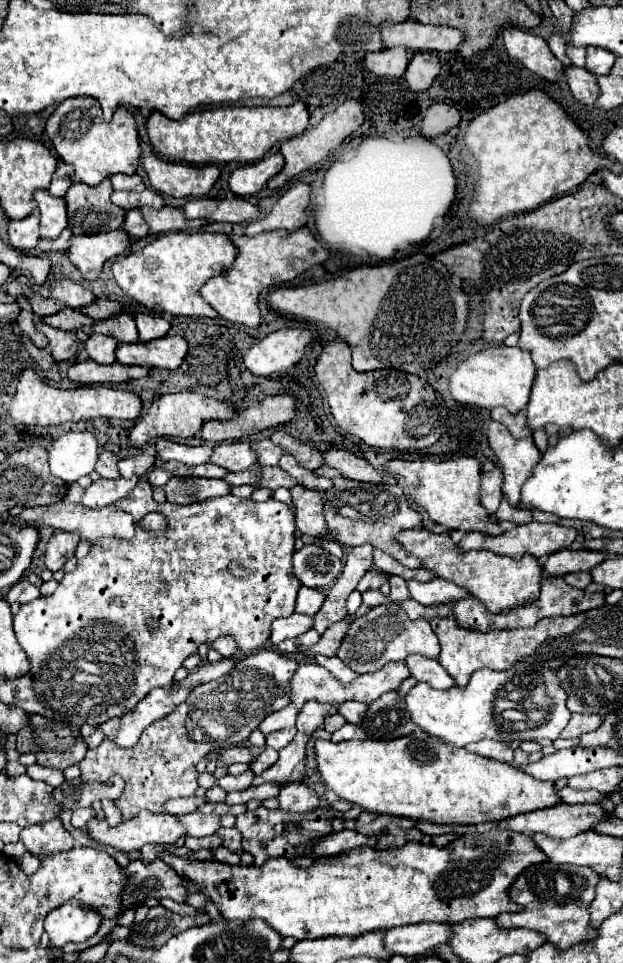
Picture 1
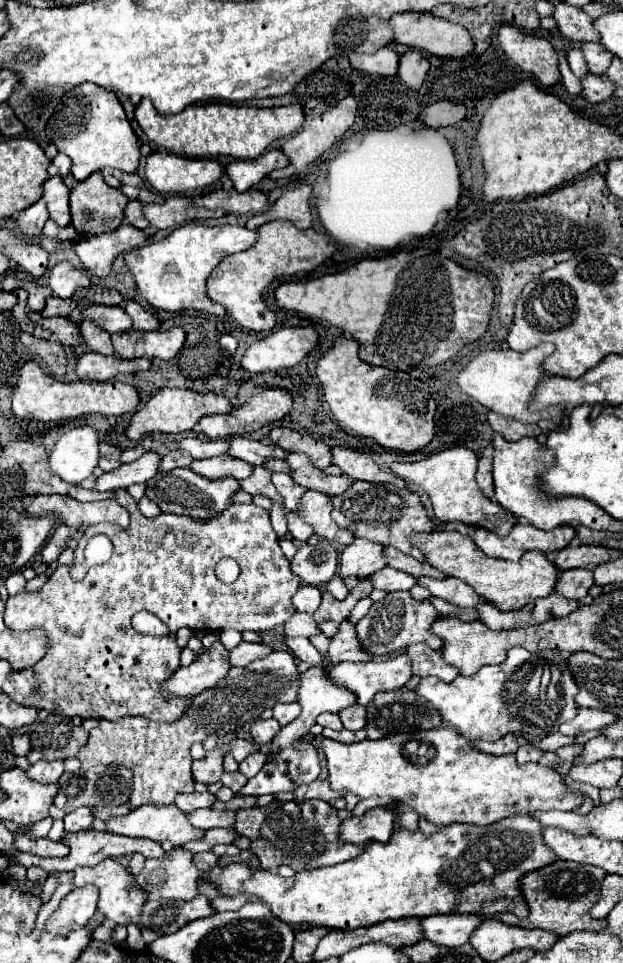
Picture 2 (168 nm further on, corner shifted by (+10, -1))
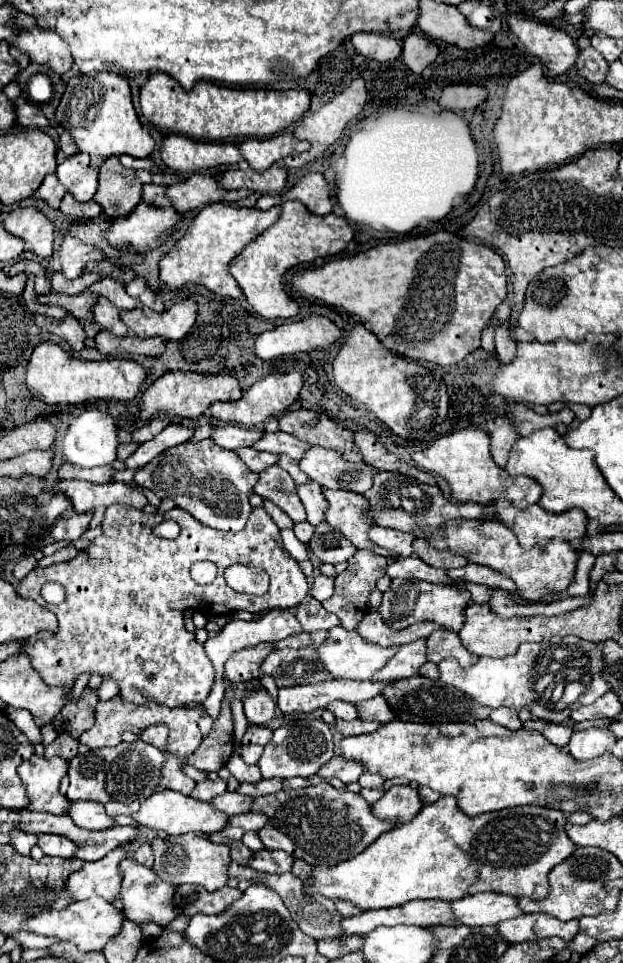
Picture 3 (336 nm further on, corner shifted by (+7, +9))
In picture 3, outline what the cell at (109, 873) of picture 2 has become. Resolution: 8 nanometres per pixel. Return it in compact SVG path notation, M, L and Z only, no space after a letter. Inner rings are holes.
M125 859L125 861L121 861L121 871L123 871L121 899L123 899L123 911L125 911L127 919L137 921L137 923L153 921L163 927L181 915L181 911L177 911L177 905L173 903L175 887L171 883L163 883L155 875L153 869L137 863L135 859Z

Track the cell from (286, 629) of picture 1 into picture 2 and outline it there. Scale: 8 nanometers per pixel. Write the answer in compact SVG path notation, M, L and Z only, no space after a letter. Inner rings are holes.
M294 613L290 621L284 623L284 635L286 637L310 637L320 633L316 621L308 613Z

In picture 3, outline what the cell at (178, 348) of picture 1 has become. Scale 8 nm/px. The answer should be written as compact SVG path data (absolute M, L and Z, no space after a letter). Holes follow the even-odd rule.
M183 299L163 313L145 311L145 307L121 313L121 319L127 323L129 333L139 337L165 337L165 339L183 339L193 327L197 317L197 303L193 299Z

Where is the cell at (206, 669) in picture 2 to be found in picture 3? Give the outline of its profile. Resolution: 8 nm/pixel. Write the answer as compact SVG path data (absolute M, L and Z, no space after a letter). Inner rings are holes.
M259 643L255 647L247 647L237 651L225 663L225 679L235 683L245 683L249 679L261 677L261 663L273 651L273 643Z

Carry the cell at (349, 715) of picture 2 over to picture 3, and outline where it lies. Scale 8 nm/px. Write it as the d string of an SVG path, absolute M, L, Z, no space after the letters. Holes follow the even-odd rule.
M383 695L357 703L357 711L363 721L379 721L379 723L393 721L393 711L389 711L389 703L385 703Z

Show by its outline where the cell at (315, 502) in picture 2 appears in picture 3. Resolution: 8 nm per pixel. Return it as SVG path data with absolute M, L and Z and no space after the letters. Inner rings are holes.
M323 491L325 499L329 501L327 509L327 523L333 525L335 529L343 531L343 535L357 547L357 549L369 549L375 551L389 561L397 559L397 553L389 553L385 549L379 549L371 539L369 539L369 527L373 527L373 519L369 517L369 501L363 495L357 495L353 491Z

